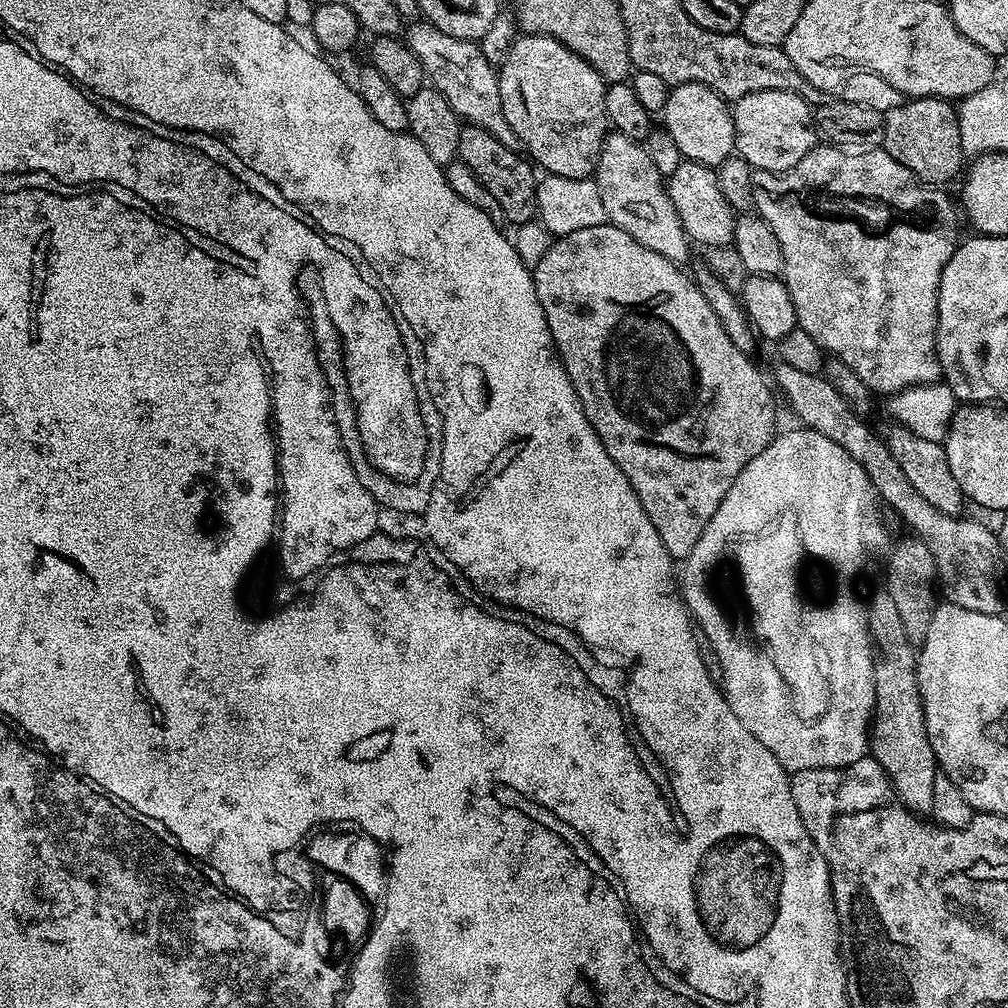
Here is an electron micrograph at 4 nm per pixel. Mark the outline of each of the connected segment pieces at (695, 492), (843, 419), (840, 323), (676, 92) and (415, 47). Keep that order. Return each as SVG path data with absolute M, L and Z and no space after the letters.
M611 222L589 226L582 230L575 230L574 233L566 233L565 236L553 239L549 249L546 250L546 254L531 269L534 290L538 294L538 302L542 302L542 310L546 314L546 326L552 335L552 343L556 345L556 352L564 364L564 369L570 378L570 382L574 382L574 390L582 402L582 410L586 410L586 418L590 422L590 426L594 426L594 430L598 434L602 446L606 446L606 454L610 454L610 458L614 458L618 470L622 470L622 474L626 474L630 486L634 486L634 490L638 494L638 498L642 502L646 514L650 514L650 522L654 522L654 530L658 530L658 538L662 538L662 546L666 546L666 550L672 555L673 561L676 562L687 560L689 554L694 550L694 546L698 546L698 538L702 538L702 534L706 530L706 522L710 522L710 518L714 518L718 506L722 506L722 498L726 498L726 490L730 490L730 486L734 486L734 478L738 478L738 474L742 474L745 466L754 458L758 458L758 454L762 454L762 450L766 450L768 443L778 435L778 427L776 428L776 404L772 401L773 389L770 387L770 384L770 389L768 389L768 384L764 381L763 374L756 369L755 362L751 360L753 357L749 353L743 352L738 346L734 346L730 334L726 334L726 330L722 326L718 314L714 314L710 302L706 302L706 298L702 294L700 287L696 285L695 279L689 273L687 276L683 272L684 270L681 265L675 264L670 258L662 258L662 254L658 254L655 250L650 250L650 246L642 246L642 242L630 238L630 234L626 234L626 230L614 226Z
M777 363L775 367L777 384L775 384L775 387L778 389L778 392L778 387L780 387L780 392L784 395L785 402L792 407L793 414L800 419L797 421L803 427L810 428L812 431L830 438L830 442L842 446L842 450L846 450L846 454L850 454L850 458L854 458L854 462L861 464L866 470L870 482L876 487L879 499L887 507L889 504L916 531L913 533L923 540L925 546L930 550L930 554L934 554L939 595L949 604L962 606L962 610L974 610L974 614L1004 616L1006 612L1004 610L1004 588L1000 585L1000 579L1004 576L1006 558L1002 554L999 535L993 529L991 532L986 525L979 524L976 520L964 520L965 518L960 516L942 514L942 510L934 510L934 506L930 506L930 502L926 502L926 498L922 498L916 493L914 486L910 486L906 474L902 474L898 462L894 462L894 454L890 454L887 443L881 437L879 440L856 417L857 409L849 404L846 398L842 398L842 394L838 394L838 390L834 390L834 386L828 380L827 375L815 376L814 374L805 374L803 370L794 370L794 366L786 366L782 363Z
M817 143L806 156L785 172L753 171L755 211L774 230L778 246L782 246L784 271L782 279L788 287L790 302L794 302L796 323L829 357L841 360L873 393L895 394L903 388L916 388L920 384L934 384L941 379L940 360L936 357L936 323L938 322L938 298L940 279L946 262L954 254L956 237L956 212L948 196L939 187L921 182L902 162L890 158L884 147L844 147L838 144Z
M698 82L675 85L666 98L662 119L663 128L670 134L670 138L674 138L683 159L718 166L726 157L733 155L736 135L732 109L729 101L719 96L713 88Z
M417 18L407 25L406 43L410 51L422 62L425 77L442 93L456 115L467 123L476 124L496 138L508 149L519 151L521 143L506 120L502 109L499 73L482 54L479 43L463 40L443 33L423 18Z

